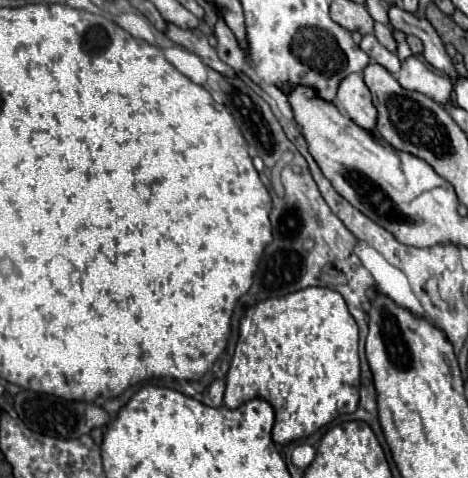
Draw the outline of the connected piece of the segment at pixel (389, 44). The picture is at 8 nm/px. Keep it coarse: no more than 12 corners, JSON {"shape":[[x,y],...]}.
{"shape":[[375,23],[375,37],[391,53],[397,53],[397,41],[389,25]]}

